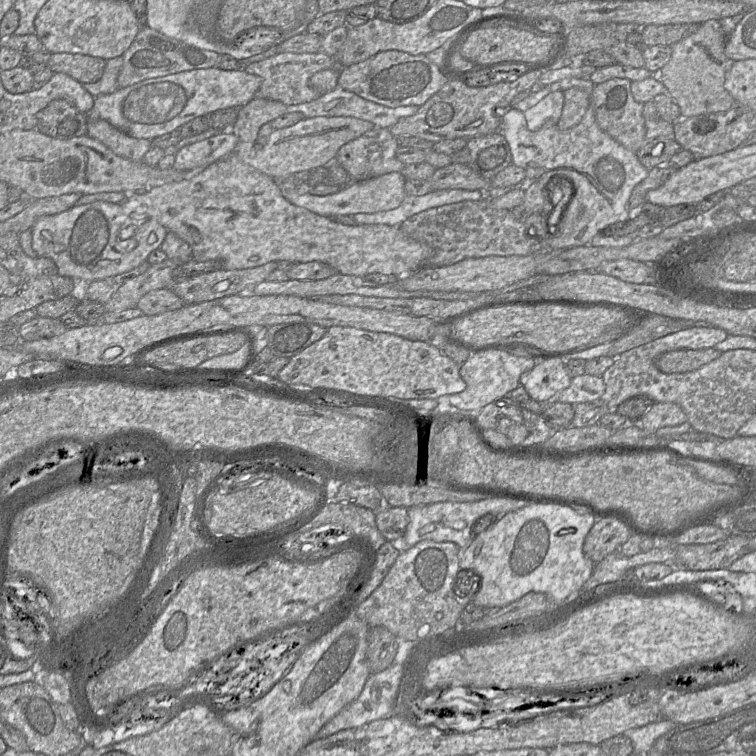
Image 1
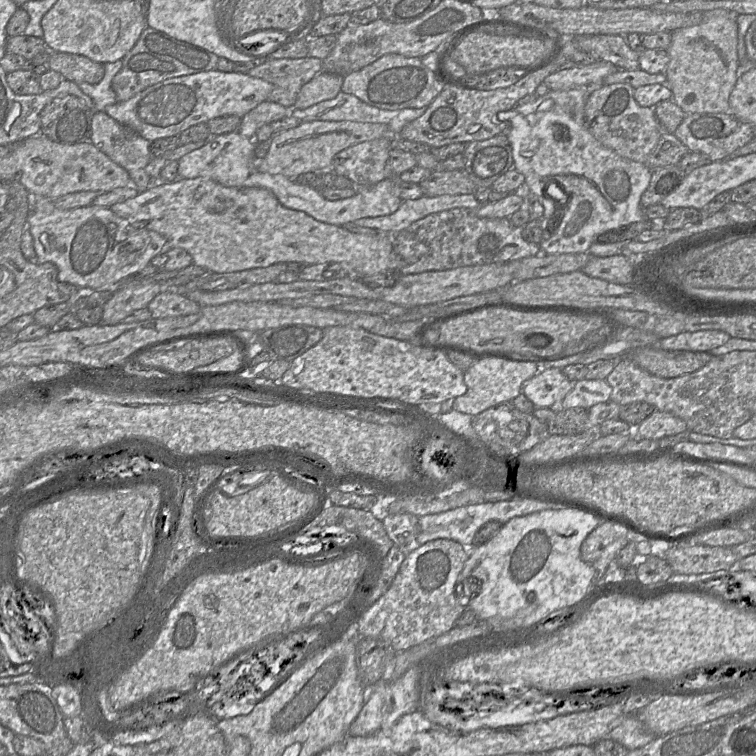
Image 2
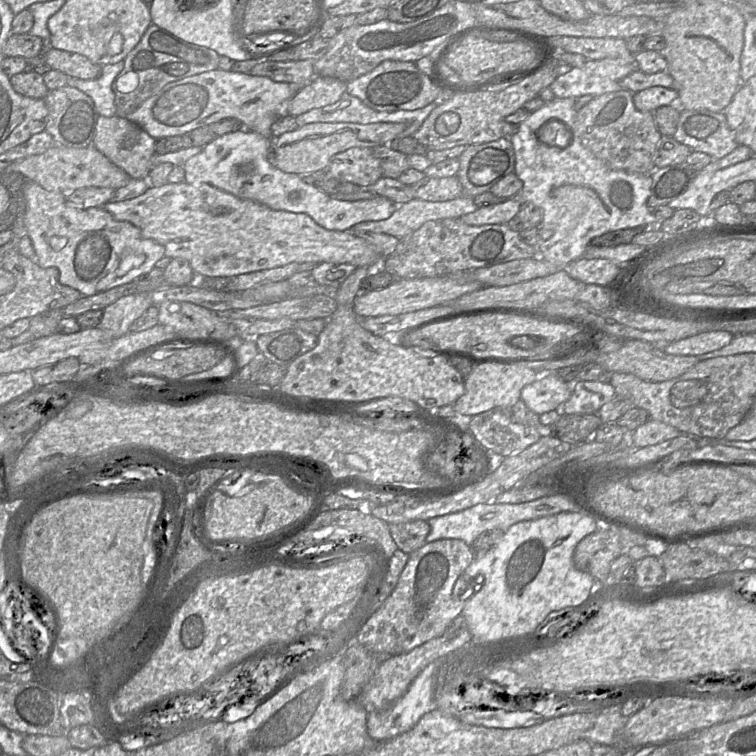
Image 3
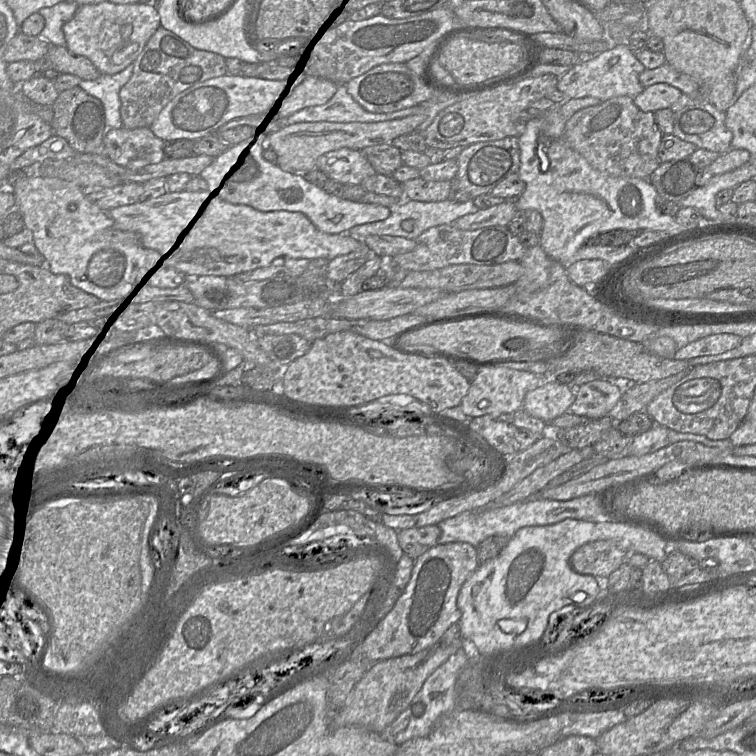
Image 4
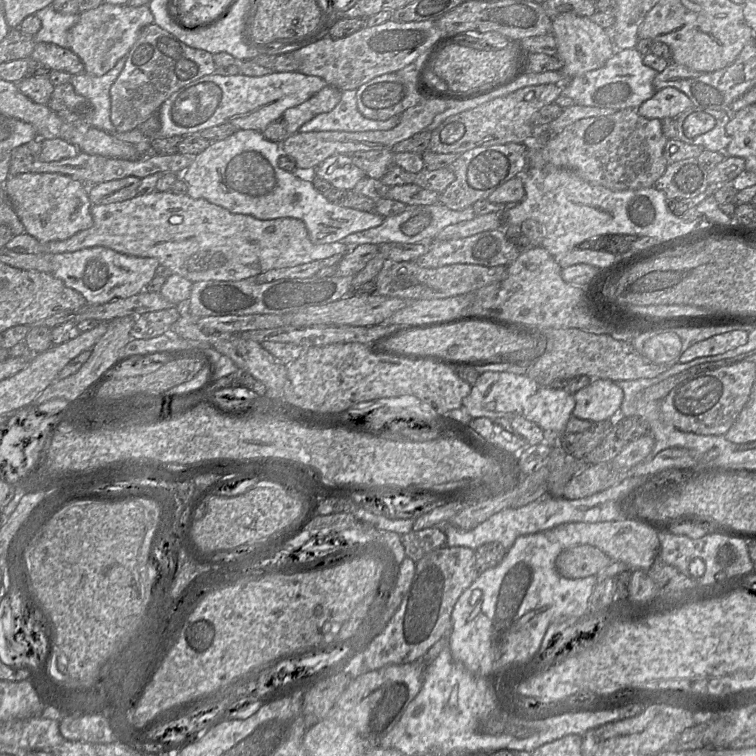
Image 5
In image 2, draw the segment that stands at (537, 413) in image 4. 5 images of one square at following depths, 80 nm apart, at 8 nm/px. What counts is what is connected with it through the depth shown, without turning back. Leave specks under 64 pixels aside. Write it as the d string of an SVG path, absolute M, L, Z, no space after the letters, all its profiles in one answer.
M538 364L538 373L523 382L523 393L535 408L557 407L572 390L574 382L569 380L562 369L542 368Z

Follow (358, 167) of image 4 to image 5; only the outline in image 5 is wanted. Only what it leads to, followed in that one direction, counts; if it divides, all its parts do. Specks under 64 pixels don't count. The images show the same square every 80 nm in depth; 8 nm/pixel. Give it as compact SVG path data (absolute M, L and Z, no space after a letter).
M331 156L314 168L305 171L305 179L310 182L316 175L338 189L348 191L352 191L356 183L365 176L352 162L345 164L344 167L338 166L337 156Z

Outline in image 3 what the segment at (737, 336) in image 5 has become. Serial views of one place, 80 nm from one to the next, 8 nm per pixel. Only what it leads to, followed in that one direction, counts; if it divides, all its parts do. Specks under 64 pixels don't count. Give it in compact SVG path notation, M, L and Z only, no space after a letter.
M728 331L702 332L675 342L665 348L665 353L680 356L699 356L727 346L734 338Z

